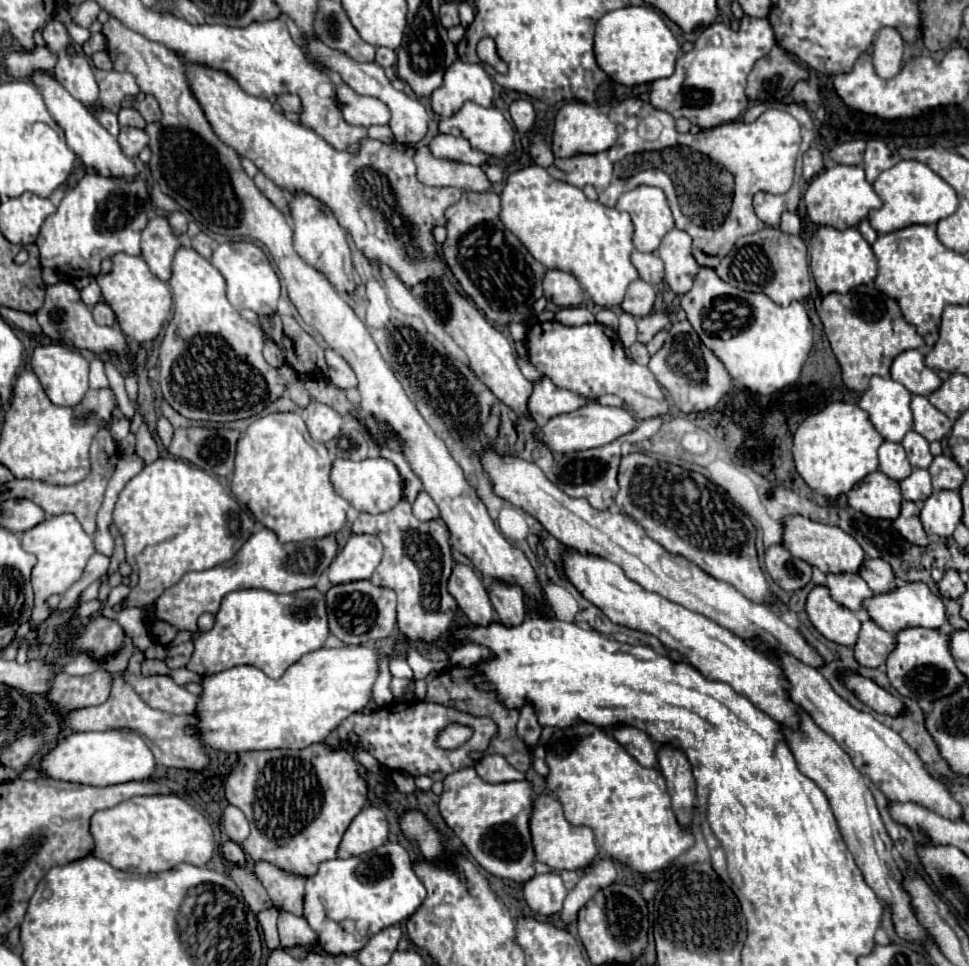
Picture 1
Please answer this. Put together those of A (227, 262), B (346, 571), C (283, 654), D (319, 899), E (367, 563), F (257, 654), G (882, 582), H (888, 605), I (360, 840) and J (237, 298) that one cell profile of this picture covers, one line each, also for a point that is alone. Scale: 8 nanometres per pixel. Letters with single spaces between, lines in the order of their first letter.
A J
B E
C F
D
G
H
I

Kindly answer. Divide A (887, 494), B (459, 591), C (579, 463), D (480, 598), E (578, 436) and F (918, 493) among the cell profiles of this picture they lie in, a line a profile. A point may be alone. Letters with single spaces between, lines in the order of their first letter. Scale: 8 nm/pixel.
A
B D
C
E
F

